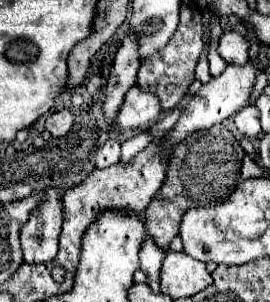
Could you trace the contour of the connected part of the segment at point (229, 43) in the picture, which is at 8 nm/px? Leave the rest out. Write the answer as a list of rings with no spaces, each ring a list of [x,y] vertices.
[[[226,30],[220,38],[218,44],[218,54],[228,62],[228,64],[236,64],[236,66],[244,66],[248,62],[248,48],[250,44],[246,42],[244,36],[240,36],[238,32]]]

